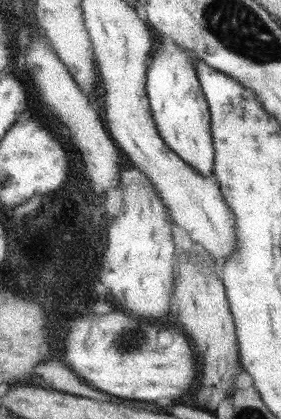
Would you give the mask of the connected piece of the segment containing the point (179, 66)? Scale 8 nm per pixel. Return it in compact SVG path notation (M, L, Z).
M161 44L146 74L146 95L151 114L161 139L173 153L192 166L201 176L211 176L214 167L210 110L201 92L194 62L196 56L178 46L174 53L166 53Z

